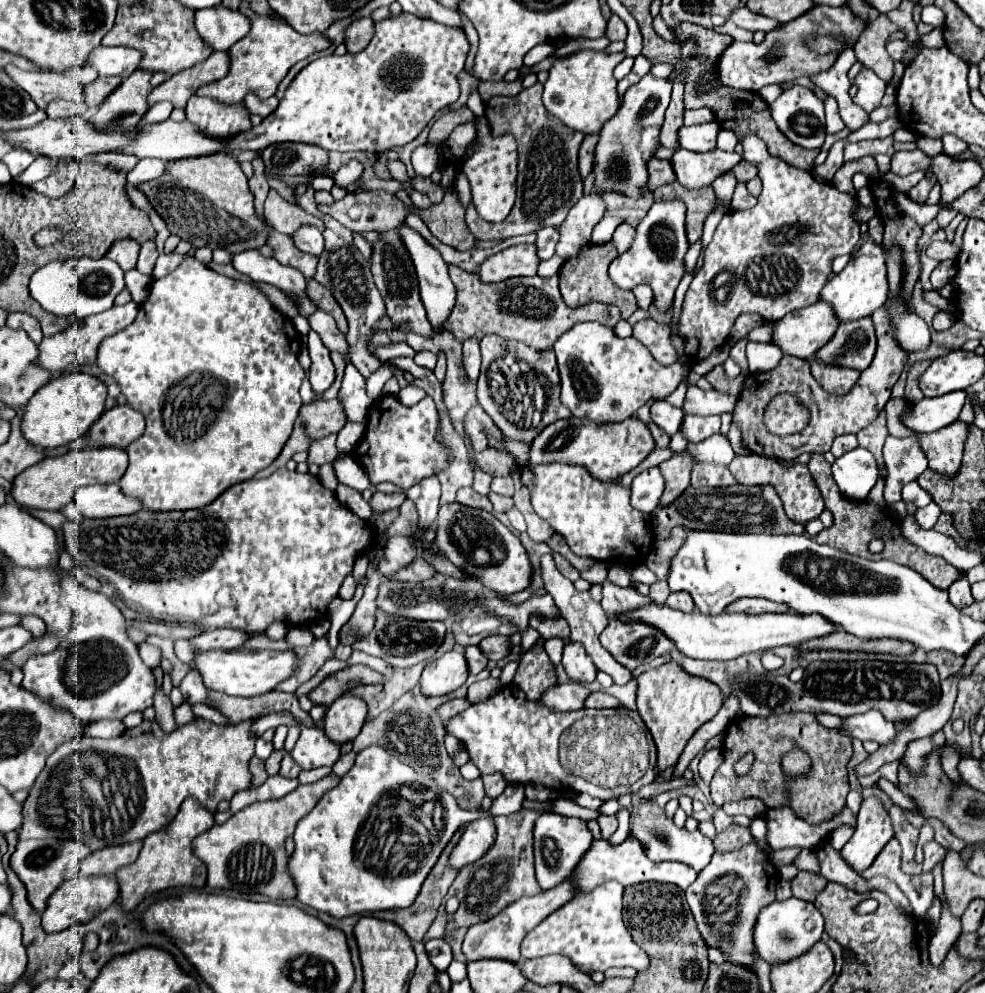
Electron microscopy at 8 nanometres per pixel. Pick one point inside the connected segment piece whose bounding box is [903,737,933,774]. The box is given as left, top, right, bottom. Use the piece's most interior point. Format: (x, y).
(915, 756)

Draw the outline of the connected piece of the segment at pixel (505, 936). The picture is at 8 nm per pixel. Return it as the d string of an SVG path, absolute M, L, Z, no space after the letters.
M563 882L551 890L541 892L539 896L523 896L521 900L515 900L515 904L509 904L503 912L499 912L491 920L469 928L465 942L463 942L463 954L467 956L467 960L507 960L507 962L519 964L521 962L519 944L521 944L523 936L529 930L533 930L541 920L545 920L551 912L555 912L557 908L567 904L575 894L577 894L575 884Z

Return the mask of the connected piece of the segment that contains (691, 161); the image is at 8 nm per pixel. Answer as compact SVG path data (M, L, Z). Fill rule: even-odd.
M677 148L669 160L677 180L685 188L703 188L709 186L725 170L737 166L741 156L737 152L723 152L717 148L703 154Z

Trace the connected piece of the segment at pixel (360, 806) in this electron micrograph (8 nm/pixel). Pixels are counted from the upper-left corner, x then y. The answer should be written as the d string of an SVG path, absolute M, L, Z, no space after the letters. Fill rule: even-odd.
M369 746L357 754L355 766L341 778L339 786L329 790L315 804L315 808L307 816L303 816L297 824L293 836L295 852L289 858L289 872L299 890L297 900L333 918L345 918L353 914L373 914L379 910L409 908L415 902L435 862L439 860L443 848L451 842L453 834L461 826L477 818L481 818L477 812L459 808L457 800L447 790L439 788L435 780L431 780L431 776L421 774L419 778L419 774L411 766L403 764L383 748ZM393 820L411 826L415 832L407 834L393 828L395 824Z

